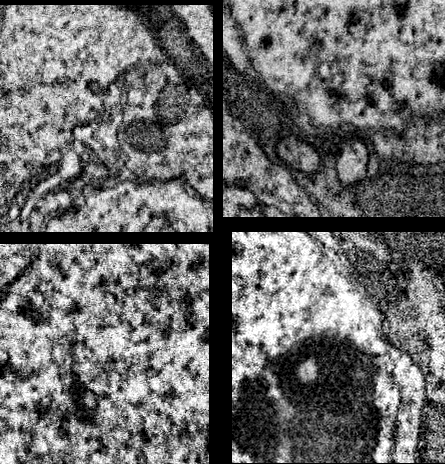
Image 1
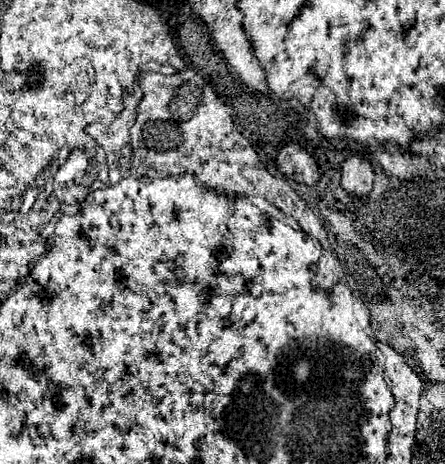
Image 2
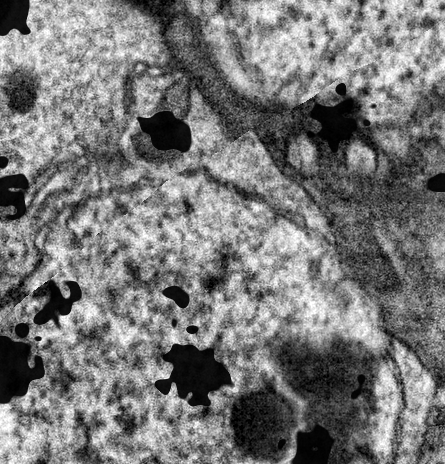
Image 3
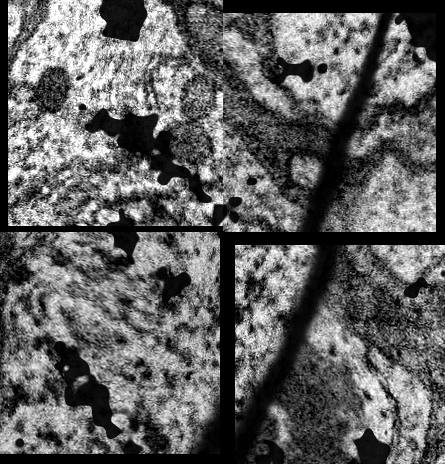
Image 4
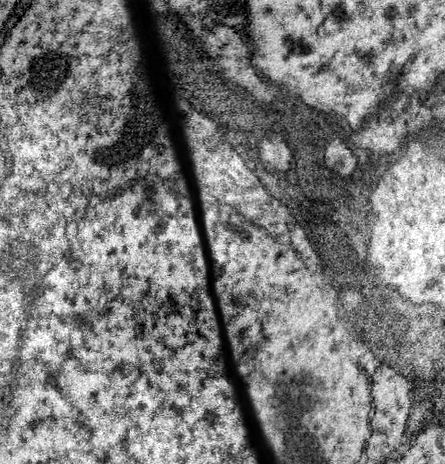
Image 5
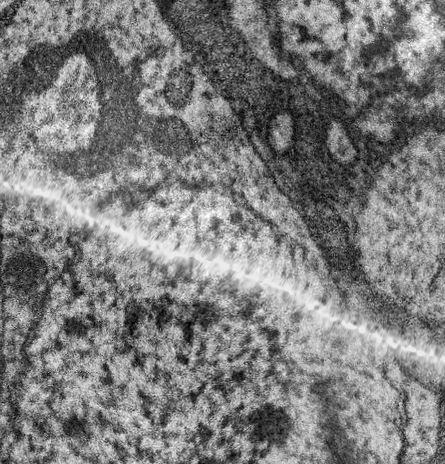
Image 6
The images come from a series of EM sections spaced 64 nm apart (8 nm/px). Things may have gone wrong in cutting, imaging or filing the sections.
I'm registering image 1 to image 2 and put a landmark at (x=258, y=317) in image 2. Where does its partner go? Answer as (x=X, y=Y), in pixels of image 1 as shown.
(x=258, y=320)

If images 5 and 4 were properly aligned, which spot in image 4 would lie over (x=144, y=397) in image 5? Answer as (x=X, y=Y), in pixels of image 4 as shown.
(x=172, y=414)

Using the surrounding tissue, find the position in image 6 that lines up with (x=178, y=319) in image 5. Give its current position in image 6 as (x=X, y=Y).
(x=168, y=330)

